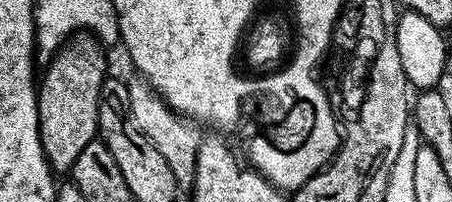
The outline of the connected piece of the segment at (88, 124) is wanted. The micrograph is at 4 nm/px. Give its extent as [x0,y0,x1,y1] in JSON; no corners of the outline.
[36,32,109,175]

